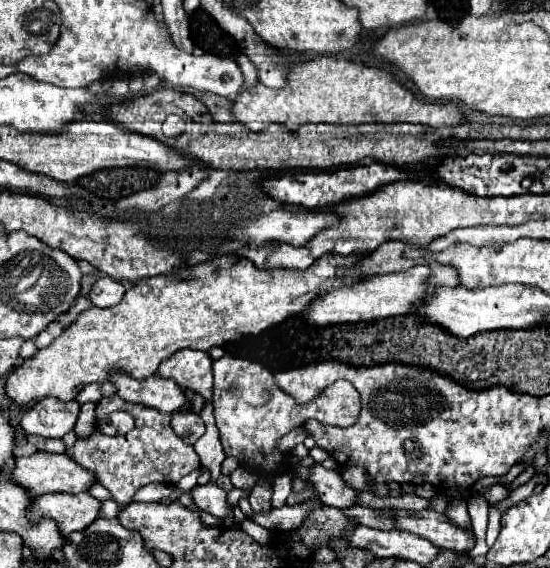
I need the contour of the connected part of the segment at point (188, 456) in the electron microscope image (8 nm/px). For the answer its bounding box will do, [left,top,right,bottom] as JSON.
[65,395,199,505]

